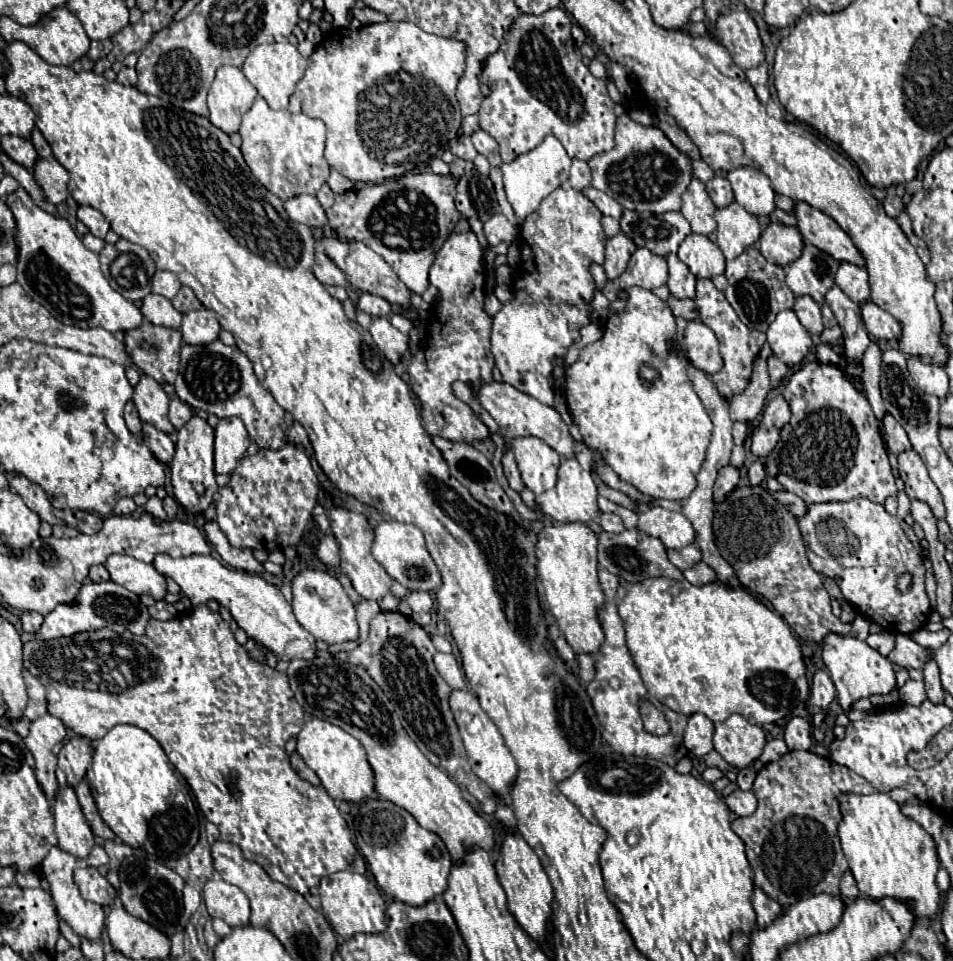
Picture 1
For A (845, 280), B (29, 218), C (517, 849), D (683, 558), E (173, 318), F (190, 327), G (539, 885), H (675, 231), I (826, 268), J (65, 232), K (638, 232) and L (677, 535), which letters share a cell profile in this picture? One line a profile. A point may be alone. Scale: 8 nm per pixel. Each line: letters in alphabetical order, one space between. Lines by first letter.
A
B J
C G
D
E
F
H K
I
L

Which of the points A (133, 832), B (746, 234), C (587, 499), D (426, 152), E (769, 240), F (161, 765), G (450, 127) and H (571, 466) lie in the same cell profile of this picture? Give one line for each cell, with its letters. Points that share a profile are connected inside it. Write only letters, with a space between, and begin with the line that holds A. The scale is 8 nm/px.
A F
B
C H
D G
E

